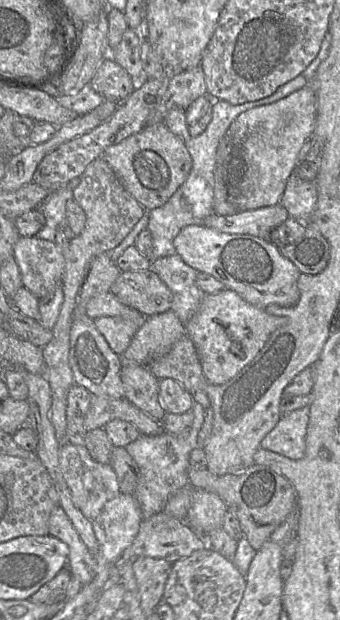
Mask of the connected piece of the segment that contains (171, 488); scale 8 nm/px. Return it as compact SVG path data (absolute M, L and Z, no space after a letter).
M194 402L191 409L193 422L187 438L177 438L176 435L164 431L158 435L144 435L128 444L125 448L138 467L138 478L135 497L140 505L142 516L147 519L162 512L172 494L189 484L189 455L197 448L197 438L204 421L204 407Z

